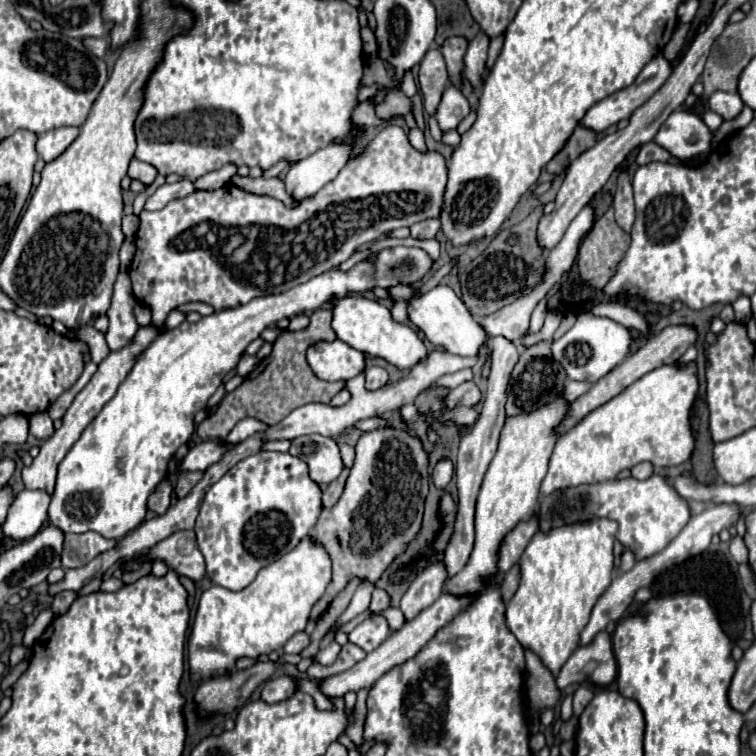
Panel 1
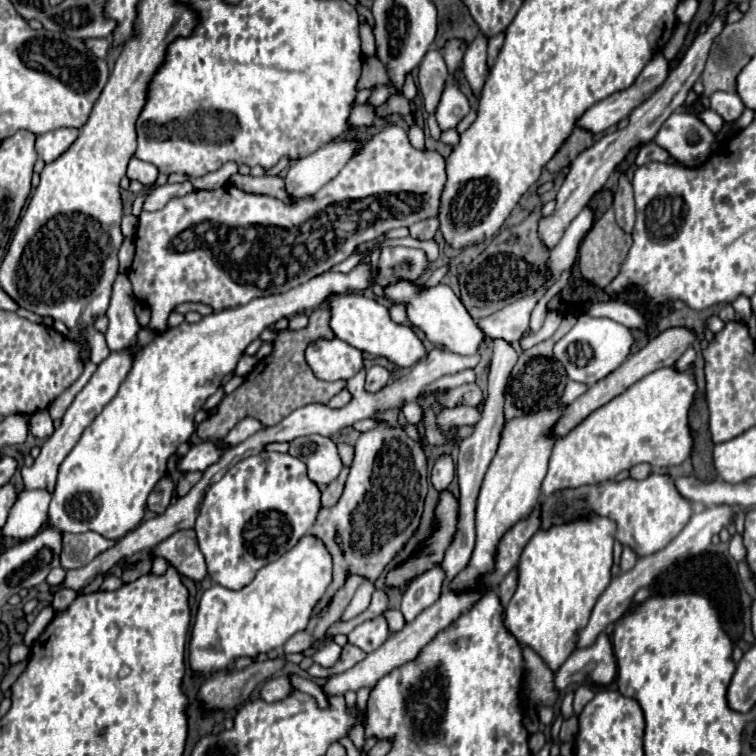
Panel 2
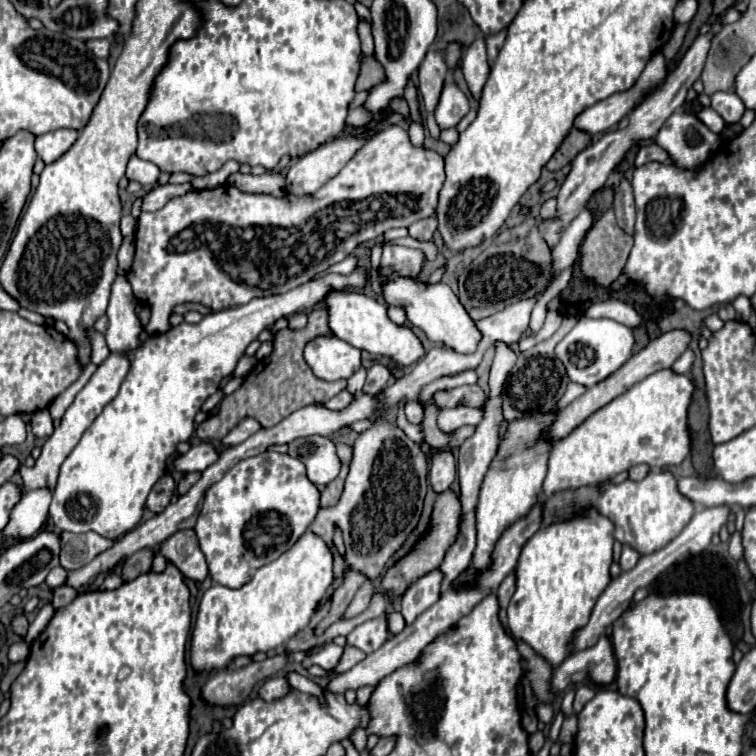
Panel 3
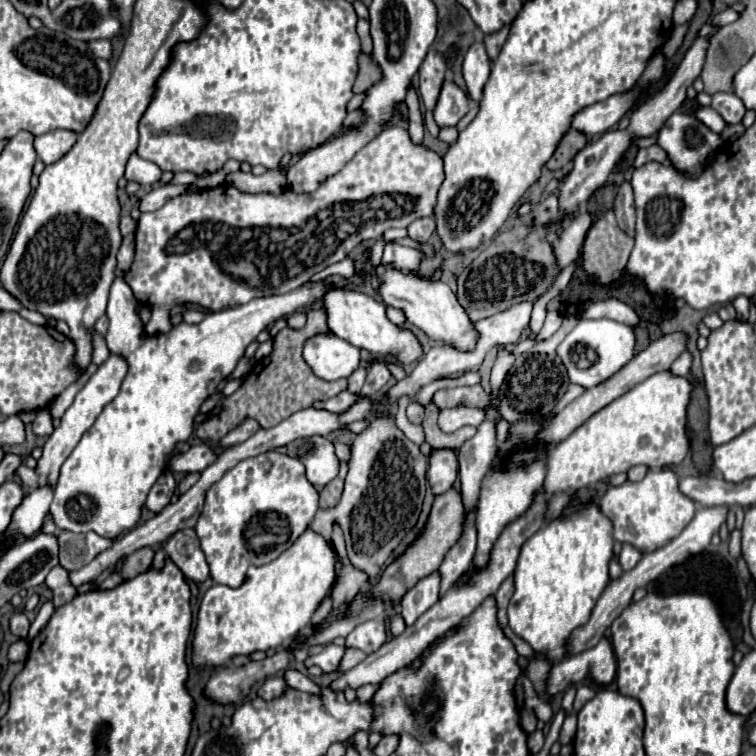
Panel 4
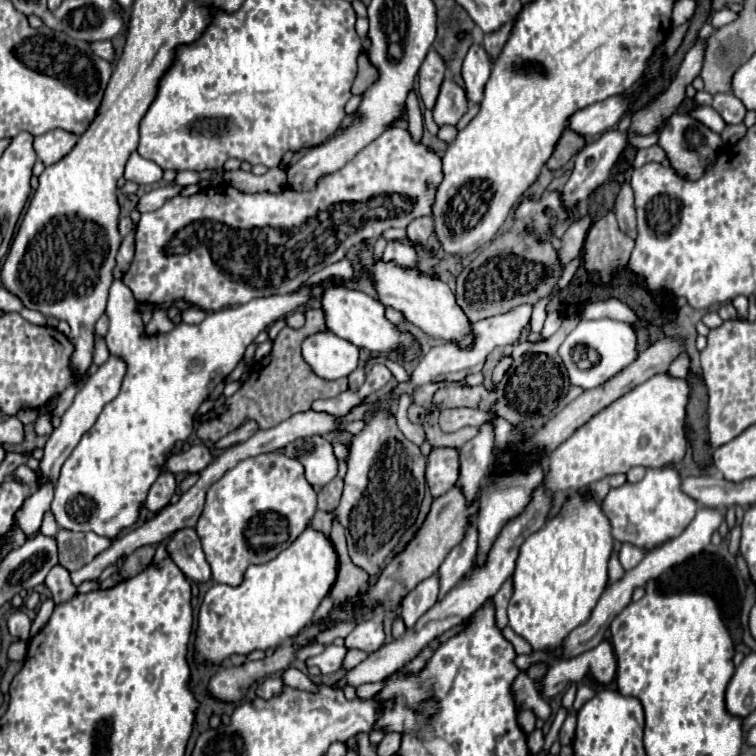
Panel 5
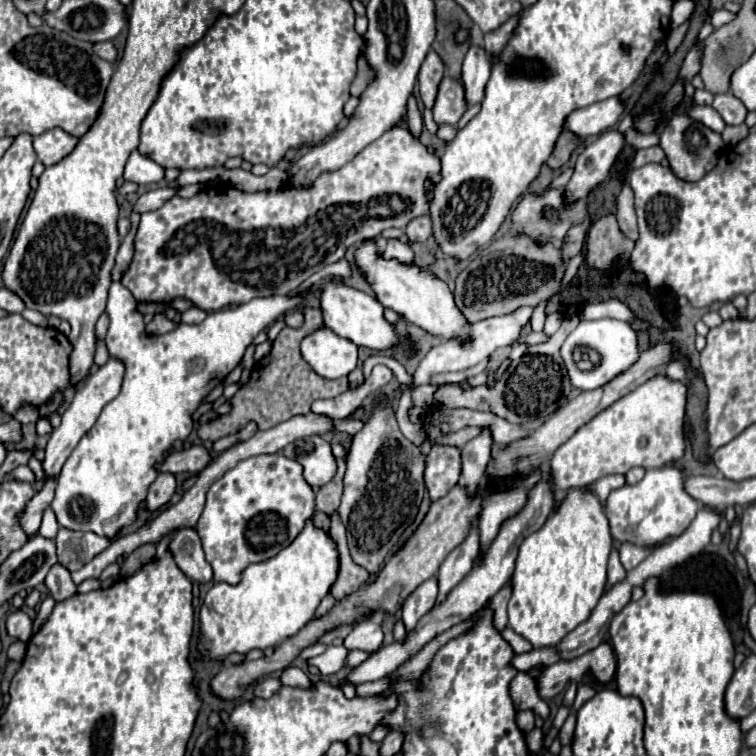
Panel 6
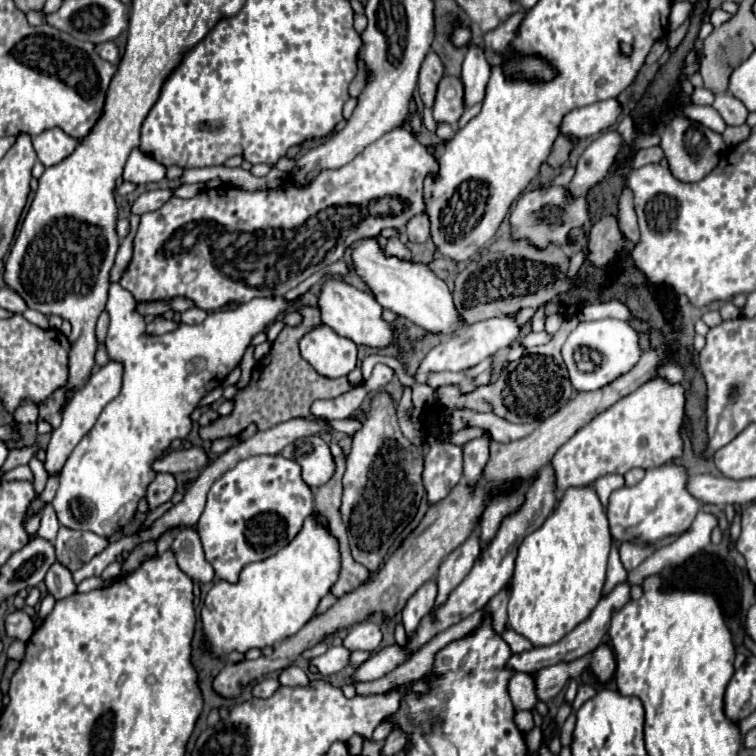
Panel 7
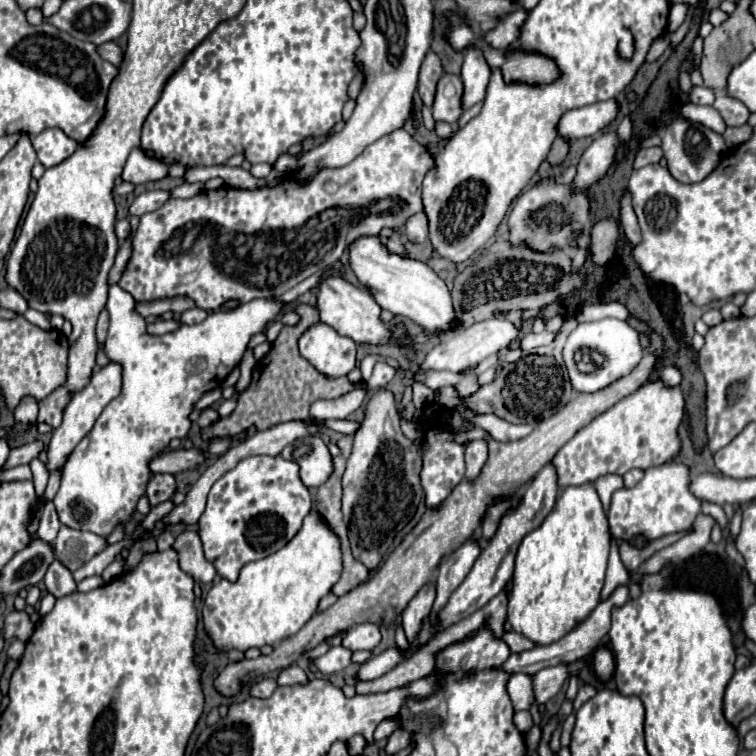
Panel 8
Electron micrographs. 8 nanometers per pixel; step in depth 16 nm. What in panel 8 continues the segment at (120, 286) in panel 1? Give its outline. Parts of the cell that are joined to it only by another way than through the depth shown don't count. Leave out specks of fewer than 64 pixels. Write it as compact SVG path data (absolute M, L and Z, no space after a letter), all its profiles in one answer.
M112 286L108 292L108 312L110 312L110 326L108 338L104 344L104 352L110 362L122 366L122 392L114 398L100 418L96 420L94 428L82 438L82 442L74 448L62 468L62 482L60 490L54 496L54 506L58 510L58 518L64 526L76 530L88 530L98 536L108 536L116 524L128 522L132 512L136 510L138 498L146 492L146 484L152 478L148 472L148 460L162 452L172 438L184 438L190 430L188 414L200 396L206 392L222 386L222 376L228 376L242 360L248 340L262 332L276 314L282 312L280 302L272 300L252 300L248 304L240 304L232 310L214 310L208 318L200 324L188 326L182 324L176 332L164 336L152 336L146 332L146 320L134 312L134 300L124 292L120 286Z

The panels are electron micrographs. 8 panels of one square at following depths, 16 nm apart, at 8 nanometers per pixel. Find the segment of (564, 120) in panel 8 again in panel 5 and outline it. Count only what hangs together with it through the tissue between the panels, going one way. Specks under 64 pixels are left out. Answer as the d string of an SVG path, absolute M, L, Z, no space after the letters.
M612 96L602 102L590 104L582 110L576 110L568 118L566 128L580 136L596 136L612 128L620 120L626 108L628 108L628 100L624 100L622 96Z

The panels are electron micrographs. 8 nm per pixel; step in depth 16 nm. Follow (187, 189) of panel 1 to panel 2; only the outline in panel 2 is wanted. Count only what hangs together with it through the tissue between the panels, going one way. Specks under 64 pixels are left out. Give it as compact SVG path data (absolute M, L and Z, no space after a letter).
M184 182L184 184L164 184L164 186L158 186L152 194L146 196L142 210L160 210L160 208L164 208L172 198L176 198L176 196L186 196L186 194L190 194L192 190L194 190L192 182Z

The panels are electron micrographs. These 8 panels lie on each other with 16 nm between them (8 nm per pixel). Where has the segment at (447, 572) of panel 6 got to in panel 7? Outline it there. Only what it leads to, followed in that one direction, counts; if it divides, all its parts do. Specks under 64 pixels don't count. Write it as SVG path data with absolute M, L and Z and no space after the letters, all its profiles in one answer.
M476 530L472 532L472 536L458 546L446 560L444 564L440 564L438 576L436 576L436 584L438 584L438 596L436 596L436 604L434 608L440 608L440 604L444 604L444 600L448 600L450 592L464 580L464 576L472 570L476 558L480 556L480 538L476 534Z

